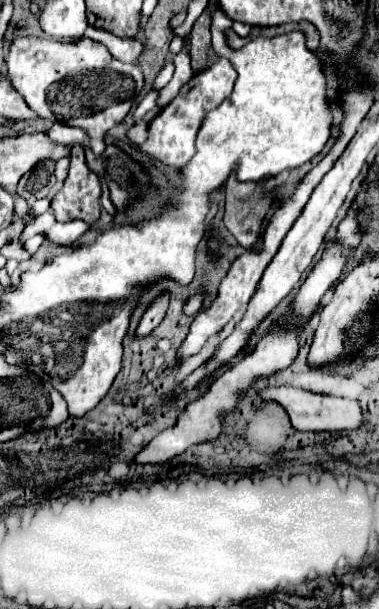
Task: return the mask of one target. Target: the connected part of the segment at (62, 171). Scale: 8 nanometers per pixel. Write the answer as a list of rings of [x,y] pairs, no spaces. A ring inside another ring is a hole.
[[[68,158],[61,159],[56,163],[54,174],[56,176],[56,188],[58,188],[58,190],[62,187],[63,182],[68,175],[69,163],[70,161]]]

